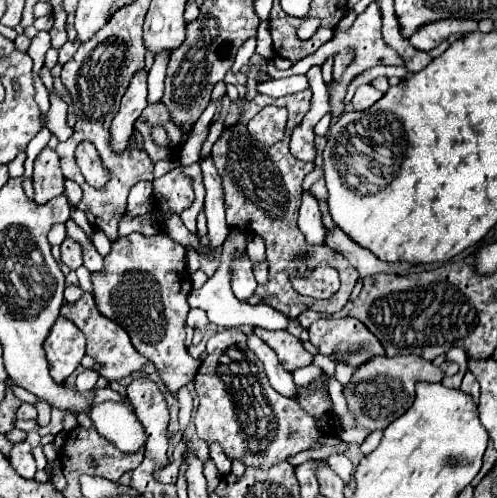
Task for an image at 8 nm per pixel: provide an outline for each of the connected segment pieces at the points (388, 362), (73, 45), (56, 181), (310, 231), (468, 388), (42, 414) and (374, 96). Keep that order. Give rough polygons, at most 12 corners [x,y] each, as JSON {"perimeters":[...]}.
{"perimeters":[[[373,356],[343,396],[359,428],[385,430],[415,384],[441,382],[421,356]],[[79,40],[59,48],[59,64],[67,64],[79,48]],[[45,146],[35,160],[35,202],[63,194],[55,150]],[[303,192],[299,230],[307,244],[325,244],[329,234],[317,198]],[[466,371],[460,388],[473,396],[478,406],[480,387],[475,376]],[[37,398],[35,407],[39,426],[50,422],[52,407]],[[359,86],[351,104],[371,108],[383,94],[373,86]]]}

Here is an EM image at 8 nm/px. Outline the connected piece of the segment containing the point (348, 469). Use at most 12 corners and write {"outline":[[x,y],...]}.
{"outline":[[333,454],[327,458],[345,482],[353,480],[355,466],[347,456]]}

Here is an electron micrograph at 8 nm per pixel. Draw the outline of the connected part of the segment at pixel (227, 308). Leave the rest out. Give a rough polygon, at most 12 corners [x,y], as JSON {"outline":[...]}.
{"outline":[[235,230],[221,250],[217,272],[188,296],[217,326],[279,330],[289,318],[272,307],[233,296],[237,254],[247,254],[247,234]]}

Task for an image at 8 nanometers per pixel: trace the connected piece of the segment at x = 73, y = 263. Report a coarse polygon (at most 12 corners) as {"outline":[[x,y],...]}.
{"outline":[[69,238],[61,244],[61,262],[77,270],[81,246]]}

